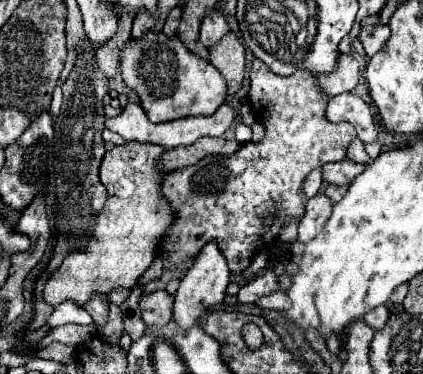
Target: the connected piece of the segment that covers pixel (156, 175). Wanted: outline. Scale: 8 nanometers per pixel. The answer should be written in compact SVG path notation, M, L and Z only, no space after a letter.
M124 143L114 147L112 151L108 151L102 159L100 165L100 181L106 185L108 189L108 201L104 205L104 209L100 211L100 215L92 227L90 235L90 243L88 249L84 253L70 253L64 263L60 265L60 269L48 279L46 287L44 287L44 299L50 305L58 305L66 299L76 301L78 305L84 305L92 293L108 293L114 287L134 287L140 279L140 275L150 267L150 263L156 259L158 255L158 245L162 241L162 237L166 235L168 227L172 227L174 223L174 209L172 203L168 205L160 191L164 177L168 175L166 171L160 171L160 157L162 157L164 149L160 145L152 145L152 143Z

